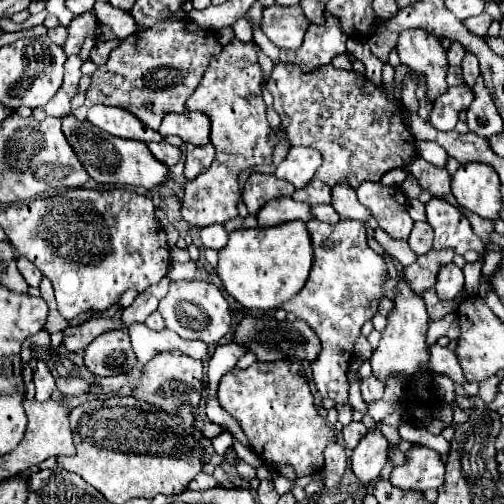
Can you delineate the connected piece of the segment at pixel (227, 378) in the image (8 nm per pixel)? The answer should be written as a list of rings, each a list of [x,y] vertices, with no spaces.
[[[287,360],[253,362],[247,370],[231,368],[227,374],[223,374],[219,382],[219,402],[239,422],[253,452],[273,470],[277,470],[279,466],[291,466],[299,478],[317,474],[323,468],[325,446],[337,440],[335,430],[319,414],[319,408],[315,406],[315,398],[311,394],[309,384],[301,376],[301,372]]]

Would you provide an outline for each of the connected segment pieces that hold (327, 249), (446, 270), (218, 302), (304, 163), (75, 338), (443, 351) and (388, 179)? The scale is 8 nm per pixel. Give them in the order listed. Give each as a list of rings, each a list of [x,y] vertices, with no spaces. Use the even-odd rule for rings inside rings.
[[[309,220],[307,230],[313,242],[315,260],[305,288],[287,300],[281,308],[295,314],[297,318],[311,324],[317,332],[323,350],[311,362],[315,388],[323,398],[333,398],[339,410],[339,422],[345,426],[351,422],[351,404],[347,404],[349,394],[349,362],[353,360],[353,346],[361,334],[361,326],[379,312],[379,300],[383,298],[383,284],[389,280],[387,260],[369,248],[365,226],[359,220],[345,220],[337,224],[325,224],[319,220]]]
[[[447,264],[441,268],[437,276],[437,294],[441,300],[453,300],[461,294],[463,290],[463,270],[455,264]]]
[[[203,280],[171,282],[169,292],[159,302],[157,310],[161,312],[169,330],[177,332],[185,340],[203,340],[205,344],[221,342],[223,336],[229,332],[229,324],[231,324],[229,304],[227,304],[223,292],[215,284],[203,282]]]
[[[291,148],[287,158],[277,166],[275,176],[291,182],[295,188],[305,188],[321,164],[323,158],[315,148]]]
[[[115,314],[111,320],[103,320],[103,318],[95,318],[95,320],[89,320],[89,322],[83,322],[79,326],[69,326],[63,330],[63,346],[69,350],[69,352],[77,352],[77,350],[85,350],[91,340],[95,340],[97,336],[101,336],[103,332],[109,332],[109,330],[117,330],[117,328],[123,328],[123,324],[119,322],[119,314]]]
[[[437,342],[431,346],[431,368],[435,372],[447,374],[453,382],[459,382],[459,384],[465,382],[465,376],[463,376],[461,368],[459,368],[459,362],[457,362],[455,352],[439,346]]]
[[[393,168],[393,170],[389,170],[381,178],[381,184],[385,184],[385,186],[399,186],[407,176],[409,176],[409,170],[407,168]]]

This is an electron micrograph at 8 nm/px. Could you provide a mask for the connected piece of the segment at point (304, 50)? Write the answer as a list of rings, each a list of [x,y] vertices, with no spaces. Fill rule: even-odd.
[[[327,16],[327,22],[323,26],[309,26],[305,42],[297,50],[295,64],[303,72],[313,72],[315,68],[329,64],[335,56],[345,54],[345,40],[347,36],[341,34],[339,20],[335,20],[335,16]]]

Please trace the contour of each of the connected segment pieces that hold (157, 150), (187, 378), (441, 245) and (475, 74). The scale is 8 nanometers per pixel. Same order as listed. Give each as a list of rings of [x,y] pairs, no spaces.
[[[165,140],[163,142],[151,142],[151,144],[147,144],[147,148],[151,150],[151,154],[159,160],[159,162],[163,162],[165,166],[175,166],[177,164],[177,160],[179,160],[179,156],[181,156],[181,150],[177,148],[177,146],[171,146],[171,144],[167,144]]]
[[[161,352],[153,360],[149,360],[147,366],[143,366],[143,378],[141,378],[141,386],[135,390],[135,398],[155,404],[169,414],[175,414],[177,406],[185,400],[191,402],[193,408],[197,410],[203,392],[203,380],[205,380],[203,362],[191,356],[183,356],[183,352]]]
[[[433,198],[427,202],[425,210],[427,210],[427,222],[435,232],[433,250],[451,248],[456,254],[462,256],[467,250],[483,252],[485,244],[477,234],[473,234],[469,220],[447,200]]]
[[[467,52],[465,58],[463,58],[463,64],[461,64],[461,70],[463,70],[465,82],[473,88],[475,80],[479,78],[479,60],[477,60],[477,56],[471,54],[471,52]]]

